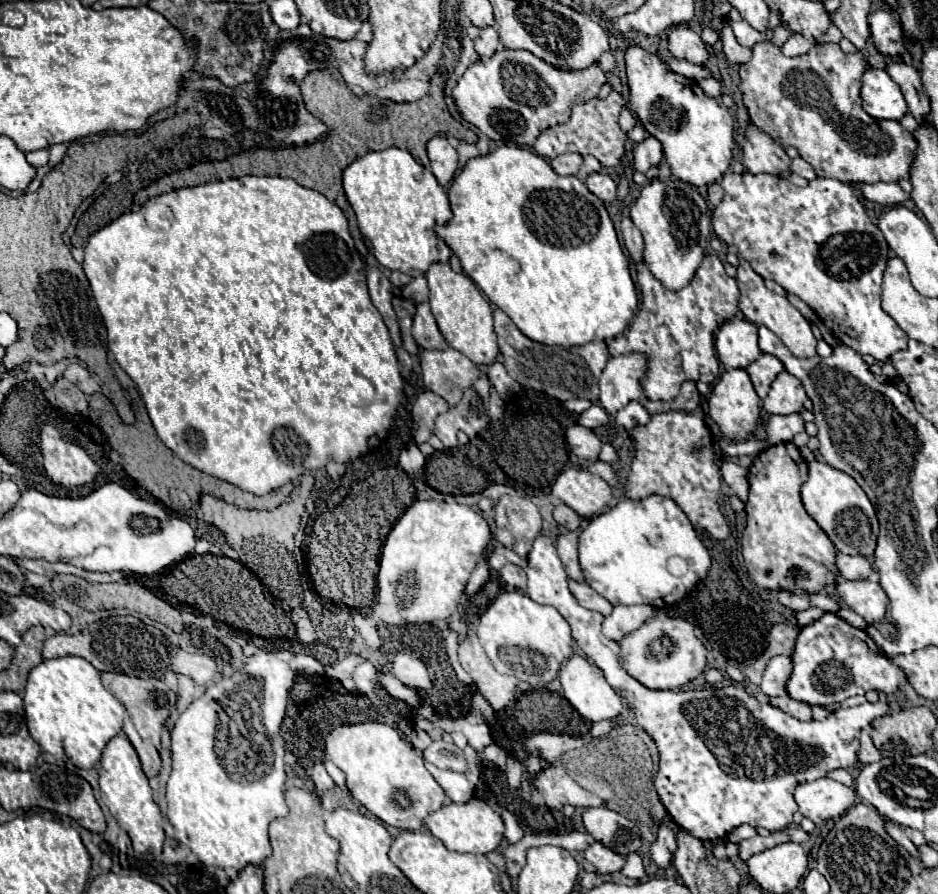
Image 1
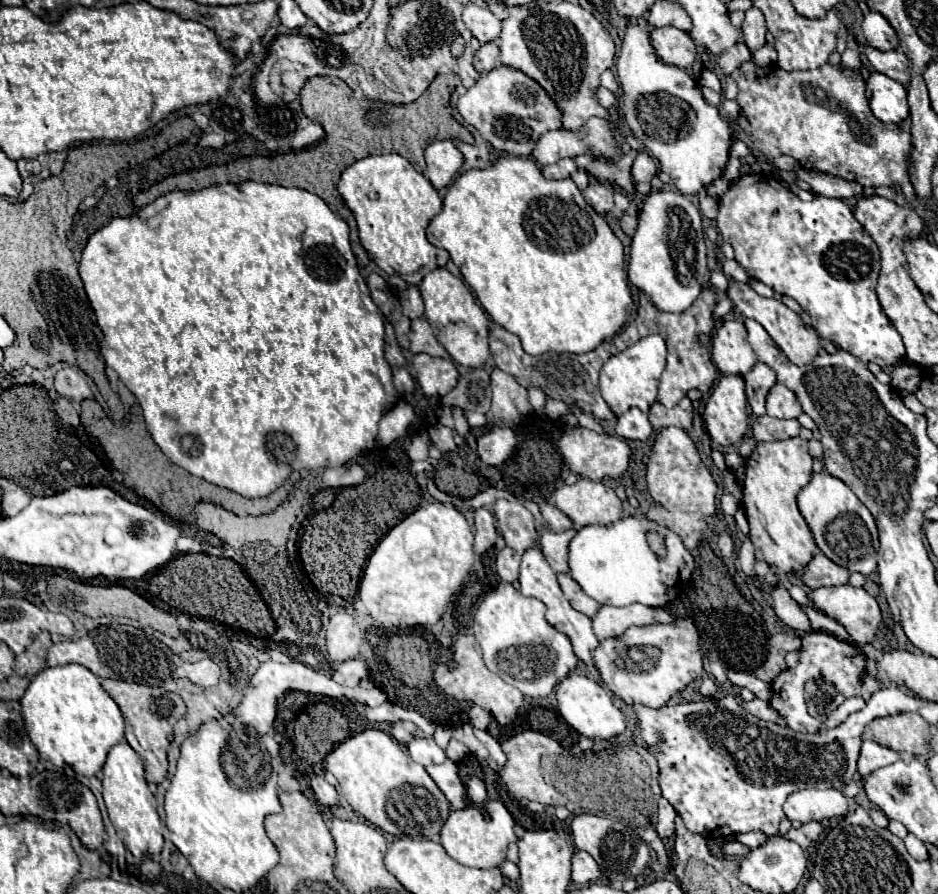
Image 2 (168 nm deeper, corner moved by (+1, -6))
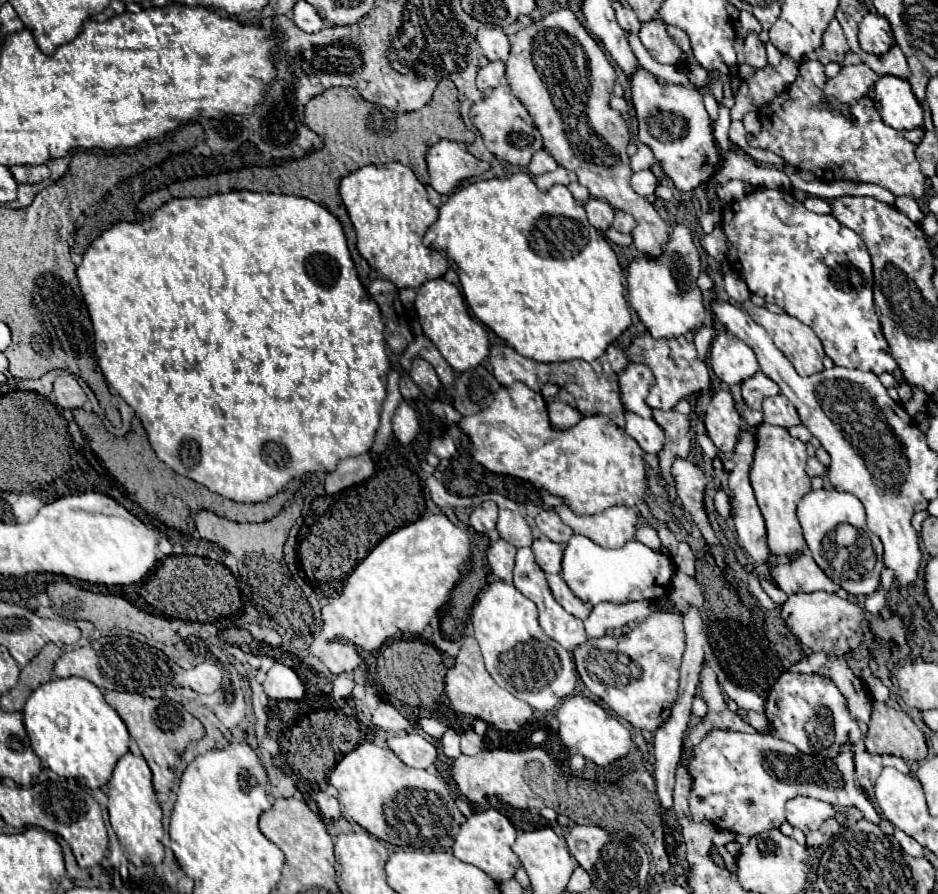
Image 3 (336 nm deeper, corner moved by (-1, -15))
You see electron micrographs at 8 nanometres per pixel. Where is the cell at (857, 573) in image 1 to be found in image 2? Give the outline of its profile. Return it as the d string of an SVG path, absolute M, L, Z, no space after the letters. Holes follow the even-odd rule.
M815 554L809 562L807 570L803 572L803 582L809 588L821 588L821 586L843 586L847 584L851 572L843 566L837 566L833 560L825 558L825 554Z

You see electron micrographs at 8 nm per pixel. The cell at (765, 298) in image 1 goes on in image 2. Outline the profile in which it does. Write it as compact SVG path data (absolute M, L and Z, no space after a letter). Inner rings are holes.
M733 282L729 286L729 290L727 290L727 296L729 296L733 308L743 318L753 318L755 322L759 322L767 330L767 334L775 340L775 344L785 352L785 356L793 364L805 366L817 356L817 352L819 352L819 336L817 336L817 332L811 326L807 326L801 320L801 316L795 314L793 310L789 310L783 302L779 302L775 298L763 298L749 284L741 284L741 282Z

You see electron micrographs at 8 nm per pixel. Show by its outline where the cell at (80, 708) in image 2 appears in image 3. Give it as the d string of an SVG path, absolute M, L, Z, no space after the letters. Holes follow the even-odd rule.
M67 677L67 679L53 679L49 683L43 683L41 687L37 687L31 697L25 703L23 709L23 723L27 729L27 735L31 739L31 747L33 751L39 755L41 764L44 768L48 768L60 777L63 777L73 786L74 779L81 785L85 785L85 789L90 795L101 805L107 805L108 797L99 787L105 787L111 779L111 773L115 769L115 763L129 751L129 731L123 723L123 719L117 715L117 711L113 707L107 705L107 701L103 699L103 693L99 687L95 687L91 681L83 679L83 677Z

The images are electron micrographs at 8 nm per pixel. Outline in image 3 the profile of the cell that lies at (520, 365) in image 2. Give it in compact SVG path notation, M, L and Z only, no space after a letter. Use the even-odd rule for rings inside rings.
M615 343L609 345L607 351L599 359L595 359L595 367L587 361L581 361L581 359L563 361L563 363L539 363L539 361L533 361L533 359L519 355L509 345L493 345L491 353L489 353L489 361L491 361L491 367L493 367L493 375L501 385L511 385L515 381L523 381L533 391L541 391L541 387L545 383L557 383L559 387L565 387L573 395L577 409L583 415L605 413L617 425L623 425L625 409L623 409L623 403L621 403L621 395L619 395L619 375L617 373L623 371L629 365L629 359L627 359L625 351Z

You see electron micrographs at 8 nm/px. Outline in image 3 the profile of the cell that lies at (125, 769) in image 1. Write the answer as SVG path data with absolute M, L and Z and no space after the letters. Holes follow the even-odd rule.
M127 753L119 759L113 777L109 781L109 817L111 827L117 833L127 859L135 865L159 865L163 861L163 825L161 825L161 807L157 803L153 783L151 783L151 769L147 767L143 757Z

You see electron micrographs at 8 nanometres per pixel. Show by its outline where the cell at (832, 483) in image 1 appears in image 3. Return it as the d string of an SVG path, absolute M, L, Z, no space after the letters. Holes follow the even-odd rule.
M819 489L803 495L797 505L797 517L803 527L803 537L815 563L823 569L823 573L841 589L851 595L871 595L879 587L879 573L885 567L883 559L873 549L873 537L865 525L865 509L863 503L851 493L839 493L835 489ZM839 523L851 523L859 529L859 541L853 547L837 547L835 529Z

